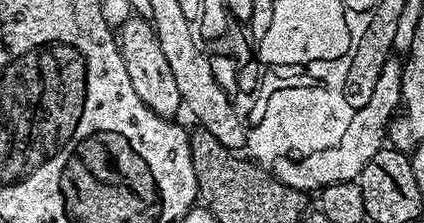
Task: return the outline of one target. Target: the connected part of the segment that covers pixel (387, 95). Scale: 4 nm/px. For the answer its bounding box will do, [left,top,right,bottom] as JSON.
[269,58,403,194]

